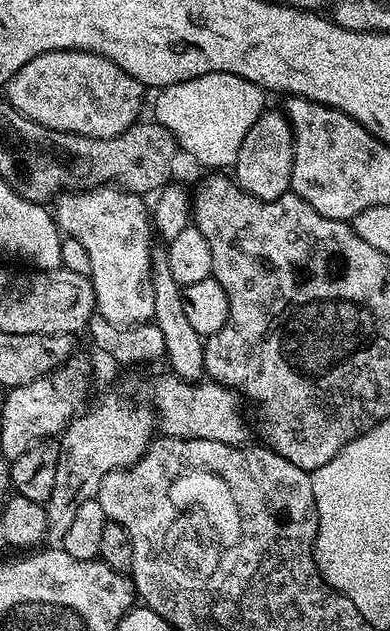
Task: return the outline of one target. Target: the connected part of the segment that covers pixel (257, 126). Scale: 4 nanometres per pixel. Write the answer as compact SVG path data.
M280 110L263 111L251 125L240 145L233 166L233 178L251 196L260 200L277 200L290 192L291 169L294 167L294 139L289 119Z

